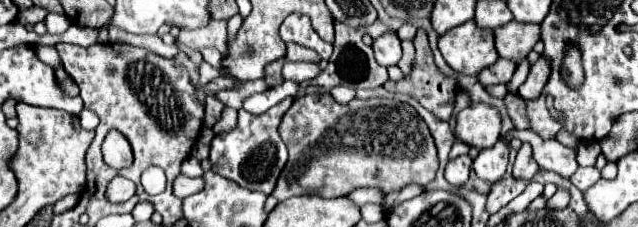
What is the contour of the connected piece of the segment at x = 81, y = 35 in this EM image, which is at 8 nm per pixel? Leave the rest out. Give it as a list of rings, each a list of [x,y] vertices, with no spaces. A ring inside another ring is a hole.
[[[71,26],[67,32],[59,34],[59,36],[41,36],[39,42],[55,46],[55,44],[75,44],[75,46],[91,46],[97,42],[98,28]]]

